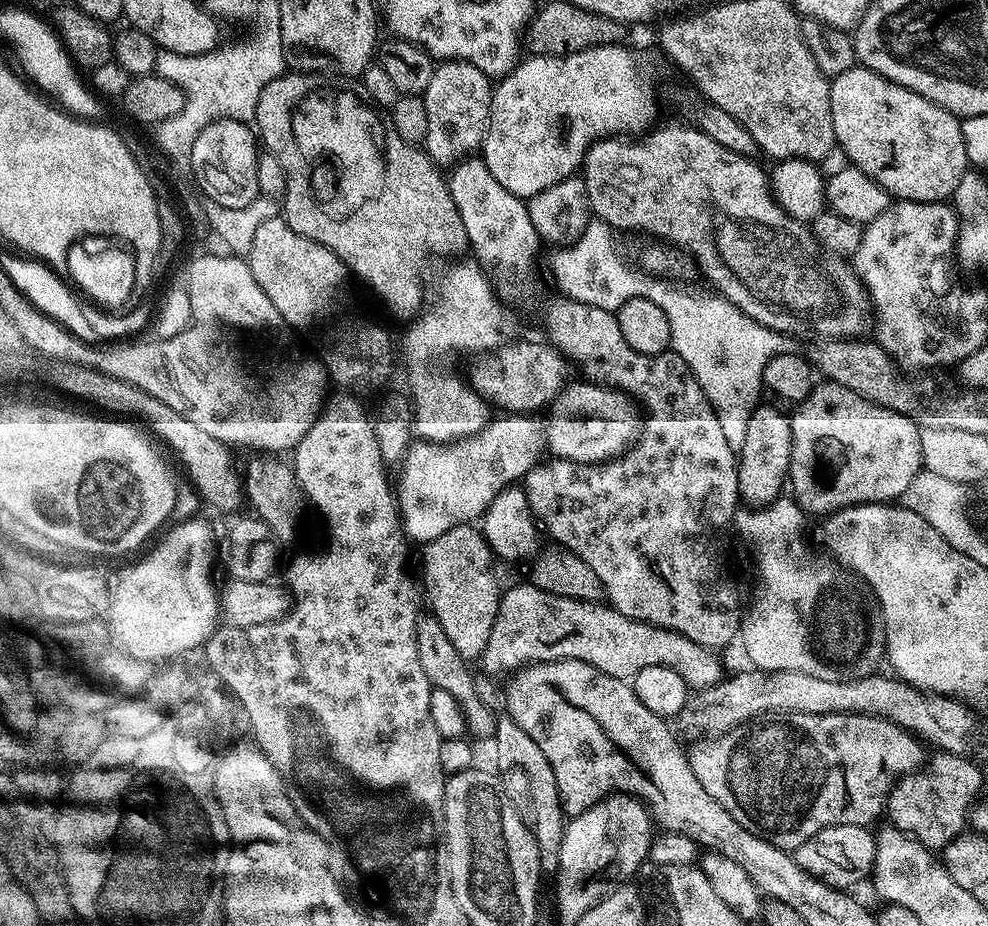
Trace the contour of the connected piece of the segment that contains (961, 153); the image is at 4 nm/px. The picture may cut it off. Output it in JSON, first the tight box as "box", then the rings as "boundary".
{"box":[830,66,970,204],"boundary":[[[857,66],[846,70],[846,74],[838,74],[830,80],[830,118],[834,118],[834,134],[836,135],[837,145],[844,151],[851,167],[862,170],[862,174],[870,174],[882,190],[886,190],[889,197],[896,200],[913,200],[914,202],[934,202],[939,204],[947,201],[956,192],[956,188],[962,182],[965,172],[969,171],[970,165],[966,154],[966,142],[962,142],[962,130],[960,120],[947,112],[942,106],[922,98],[917,92],[911,92],[908,88],[898,86],[886,78],[882,78],[877,72],[871,72],[868,68]]]}

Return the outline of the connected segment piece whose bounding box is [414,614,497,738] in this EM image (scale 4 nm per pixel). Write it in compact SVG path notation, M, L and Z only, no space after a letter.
M433 614L417 615L414 627L416 627L414 635L418 646L418 662L422 662L422 670L433 688L447 690L454 697L454 702L458 702L462 710L464 727L469 733L473 732L476 736L488 736L488 738L495 737L497 713L491 712L487 702L480 697L480 692L476 689L476 680L468 669L471 668L469 661L464 660L462 654L454 648L438 618Z

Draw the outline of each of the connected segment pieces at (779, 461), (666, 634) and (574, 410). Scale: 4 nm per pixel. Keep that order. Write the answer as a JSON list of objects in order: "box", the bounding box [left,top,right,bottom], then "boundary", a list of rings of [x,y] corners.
[{"box":[738,406,792,509],"boundary":[[[758,406],[746,422],[746,443],[738,454],[738,490],[740,500],[749,509],[765,508],[775,500],[781,499],[786,488],[786,477],[792,457],[792,422],[776,408]]]},{"box":[482,582,714,690],"boundary":[[[524,582],[513,588],[503,589],[497,617],[494,618],[493,629],[482,655],[482,663],[484,662],[486,671],[498,672],[546,660],[584,660],[590,666],[602,670],[602,674],[610,674],[610,678],[627,681],[631,681],[638,670],[646,670],[646,666],[666,666],[674,670],[674,674],[679,674],[688,683],[689,689],[703,690],[714,682],[712,656],[713,649],[698,646],[698,642],[690,642],[690,638],[669,628],[660,628],[657,624],[647,624],[624,616],[607,603],[550,594],[531,582]]]},{"box":[543,382,642,464],"boundary":[[[595,382],[583,383],[565,383],[547,409],[548,420],[543,421],[546,448],[553,457],[561,460],[573,460],[579,464],[603,464],[606,460],[615,460],[616,457],[623,456],[635,444],[642,427],[642,416],[627,392]]]}]

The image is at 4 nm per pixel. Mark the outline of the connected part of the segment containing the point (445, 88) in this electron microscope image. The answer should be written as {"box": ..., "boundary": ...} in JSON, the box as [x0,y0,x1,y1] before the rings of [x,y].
{"box":[423,60,493,166],"boundary":[[[445,60],[432,70],[430,86],[424,91],[427,129],[423,149],[437,166],[455,166],[481,147],[492,113],[493,81],[478,66],[465,60]]]}

